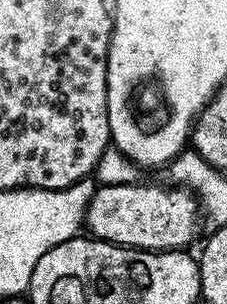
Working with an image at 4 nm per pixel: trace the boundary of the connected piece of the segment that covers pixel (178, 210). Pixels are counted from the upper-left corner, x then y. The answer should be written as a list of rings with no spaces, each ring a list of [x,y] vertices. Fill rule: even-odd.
[[[142,181],[100,185],[86,209],[85,228],[90,229],[89,234],[97,240],[128,248],[148,249],[152,252],[187,248],[196,235],[198,223],[200,224],[199,202],[183,187],[165,186],[162,188],[152,183],[142,183]]]

